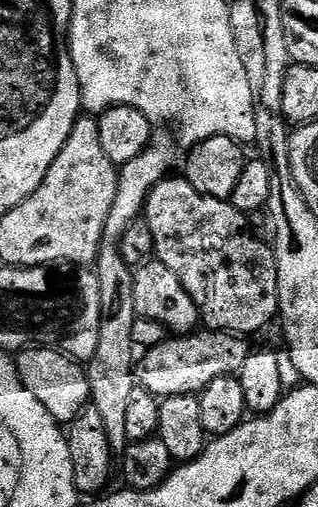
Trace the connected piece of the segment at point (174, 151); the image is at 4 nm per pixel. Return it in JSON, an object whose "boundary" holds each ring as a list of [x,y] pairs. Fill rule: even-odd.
{"boundary":[[[158,129],[151,134],[140,157],[132,157],[132,161],[118,167],[116,201],[112,201],[112,213],[108,213],[108,221],[102,234],[102,248],[98,250],[96,270],[100,281],[102,324],[96,353],[92,353],[85,369],[90,386],[90,403],[104,421],[104,433],[114,449],[127,446],[124,416],[128,410],[128,397],[132,397],[136,386],[136,348],[132,341],[132,325],[136,318],[132,297],[134,271],[126,264],[124,257],[120,257],[118,243],[124,237],[124,229],[128,229],[128,225],[132,225],[145,212],[152,189],[156,189],[156,185],[160,185],[160,181],[164,181],[173,172],[170,170],[177,159],[179,162],[180,147],[175,136],[169,130]]]}

